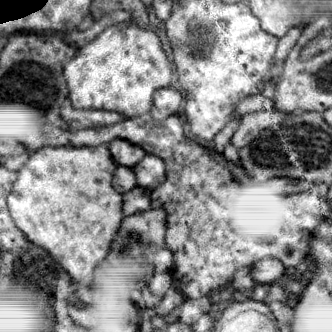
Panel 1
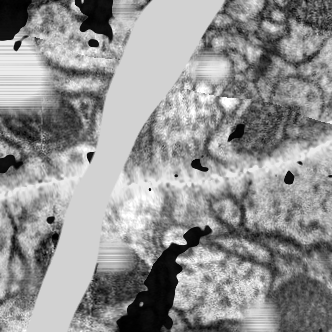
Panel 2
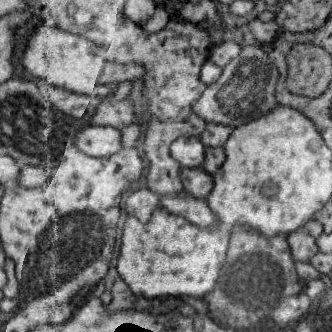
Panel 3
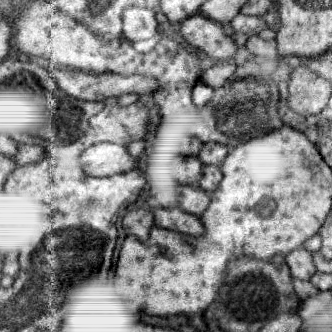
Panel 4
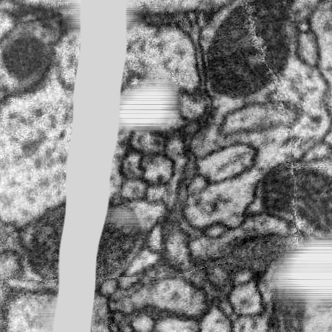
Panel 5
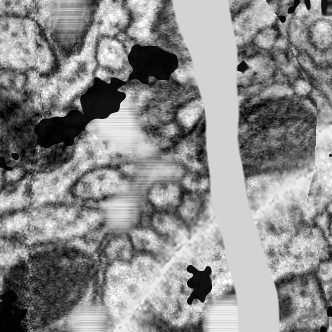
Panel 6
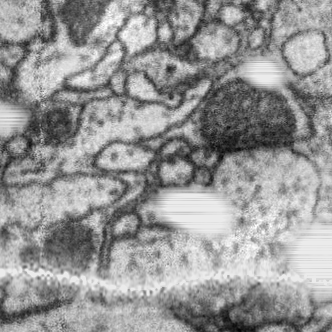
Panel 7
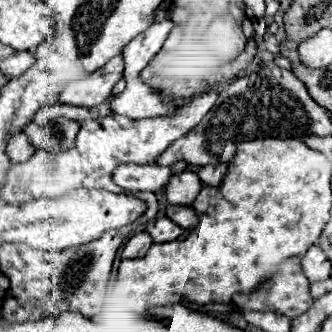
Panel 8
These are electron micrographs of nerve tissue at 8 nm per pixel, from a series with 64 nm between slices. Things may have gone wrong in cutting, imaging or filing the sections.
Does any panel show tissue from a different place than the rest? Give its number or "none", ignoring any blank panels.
none

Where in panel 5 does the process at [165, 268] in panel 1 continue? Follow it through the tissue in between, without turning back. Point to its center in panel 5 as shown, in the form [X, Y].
[154, 240]

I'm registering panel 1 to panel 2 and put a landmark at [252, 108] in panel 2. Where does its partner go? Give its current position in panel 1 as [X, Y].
[144, 265]

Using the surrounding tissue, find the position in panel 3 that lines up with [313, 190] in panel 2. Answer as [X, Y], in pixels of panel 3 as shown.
[287, 174]

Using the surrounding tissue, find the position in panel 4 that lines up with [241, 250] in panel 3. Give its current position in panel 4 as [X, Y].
[237, 268]

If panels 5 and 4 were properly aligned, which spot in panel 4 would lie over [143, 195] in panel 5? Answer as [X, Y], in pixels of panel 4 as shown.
[204, 147]

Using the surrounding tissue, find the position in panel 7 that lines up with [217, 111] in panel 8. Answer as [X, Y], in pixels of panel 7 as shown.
[211, 102]

